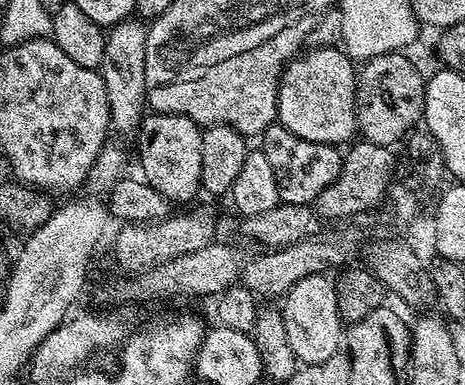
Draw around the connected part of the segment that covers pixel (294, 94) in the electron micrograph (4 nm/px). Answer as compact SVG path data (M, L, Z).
M343 48L308 49L301 52L284 66L284 74L280 77L276 121L284 126L287 133L310 139L314 143L340 147L343 141L351 142L358 133L357 72L353 58Z

